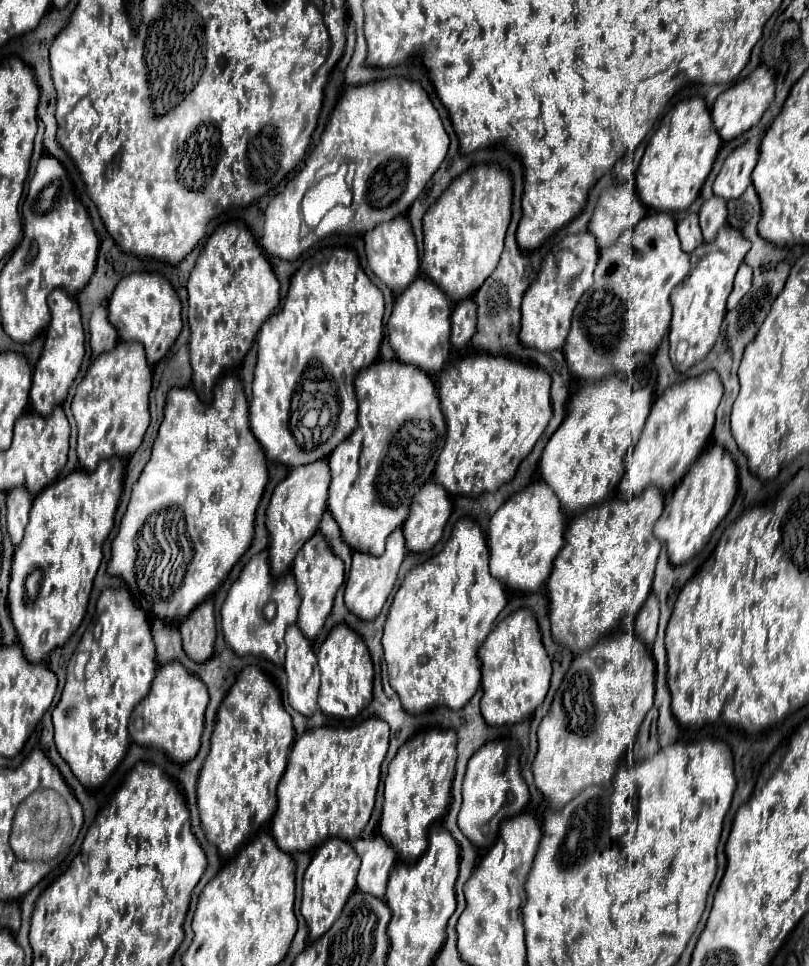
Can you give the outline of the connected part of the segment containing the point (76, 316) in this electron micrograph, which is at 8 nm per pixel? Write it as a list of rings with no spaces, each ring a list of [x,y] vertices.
[[[55,288],[51,298],[49,298],[49,306],[51,306],[51,324],[47,328],[47,340],[43,344],[43,352],[41,358],[35,366],[33,372],[33,386],[29,392],[29,400],[31,406],[37,414],[51,414],[53,406],[61,404],[73,384],[73,380],[77,378],[81,360],[85,356],[85,332],[81,326],[81,314],[79,314],[79,306],[77,302],[65,294],[61,288]]]

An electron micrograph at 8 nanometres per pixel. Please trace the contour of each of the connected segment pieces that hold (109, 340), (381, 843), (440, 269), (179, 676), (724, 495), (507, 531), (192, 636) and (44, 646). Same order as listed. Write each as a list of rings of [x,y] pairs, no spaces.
[[[97,306],[93,310],[91,322],[89,322],[89,332],[91,332],[89,344],[93,350],[93,358],[97,358],[97,354],[103,354],[103,352],[113,350],[117,346],[117,334],[115,334],[115,328],[107,320],[105,306]]]
[[[381,834],[369,836],[365,840],[357,840],[353,842],[353,848],[361,856],[357,888],[367,894],[375,894],[377,898],[383,898],[389,872],[397,862],[395,850],[391,848],[391,844],[387,844],[385,838],[381,838]]]
[[[479,164],[455,178],[423,218],[425,250],[421,270],[451,302],[471,298],[485,278],[495,270],[503,252],[503,238],[511,222],[513,184],[505,170],[493,164]]]
[[[179,662],[163,664],[157,670],[149,694],[133,710],[129,736],[139,746],[149,746],[165,752],[165,756],[177,764],[189,762],[195,758],[201,746],[207,700],[207,688],[199,678],[189,674]]]
[[[713,444],[697,458],[695,466],[691,466],[691,470],[685,474],[683,482],[675,488],[661,518],[655,524],[655,536],[667,546],[671,564],[683,566],[705,548],[715,528],[731,510],[735,494],[737,494],[737,466],[725,448]]]
[[[533,482],[513,494],[491,518],[489,524],[489,570],[501,584],[521,590],[539,592],[551,574],[551,566],[563,548],[565,520],[559,500],[545,482]]]
[[[205,600],[199,604],[183,622],[181,622],[181,640],[183,650],[193,662],[205,662],[211,658],[215,648],[215,614],[213,600]]]
[[[105,458],[95,472],[75,470],[55,480],[33,500],[25,538],[17,546],[9,582],[9,610],[23,652],[31,662],[43,662],[79,628],[93,578],[101,564],[101,546],[113,528],[123,490],[121,458]]]

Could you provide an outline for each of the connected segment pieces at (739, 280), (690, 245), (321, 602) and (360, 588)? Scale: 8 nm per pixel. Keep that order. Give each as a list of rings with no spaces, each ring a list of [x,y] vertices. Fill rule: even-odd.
[[[741,264],[737,276],[735,276],[735,286],[733,286],[733,292],[729,294],[729,300],[727,300],[727,308],[735,308],[739,304],[739,300],[749,292],[751,288],[751,268],[747,264]]]
[[[687,214],[679,224],[677,224],[677,234],[681,238],[681,246],[685,252],[693,252],[697,246],[703,244],[703,234],[699,228],[699,216],[697,214]]]
[[[317,532],[299,550],[299,554],[297,554],[295,562],[293,562],[293,576],[295,576],[295,582],[297,582],[299,596],[301,596],[297,626],[299,626],[299,630],[303,632],[305,638],[315,640],[315,636],[319,634],[319,630],[325,624],[325,618],[329,616],[329,612],[333,608],[335,594],[337,594],[339,586],[343,584],[343,562],[329,550],[327,540],[323,538],[323,534]]]
[[[395,528],[389,538],[387,538],[387,548],[381,556],[371,556],[371,554],[363,554],[363,552],[353,552],[353,564],[351,564],[351,572],[345,584],[345,606],[349,612],[353,612],[357,618],[361,620],[373,620],[379,616],[389,592],[395,586],[401,562],[407,554],[405,548],[405,538],[401,528]]]

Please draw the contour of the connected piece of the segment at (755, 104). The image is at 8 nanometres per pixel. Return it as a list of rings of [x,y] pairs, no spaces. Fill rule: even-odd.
[[[765,64],[757,66],[757,70],[753,70],[743,82],[735,84],[727,92],[719,94],[711,108],[711,118],[715,122],[719,136],[725,142],[729,142],[729,140],[737,138],[739,134],[747,132],[751,126],[755,126],[761,120],[761,116],[765,114],[765,110],[769,108],[769,104],[773,102],[773,94],[775,94],[775,74]]]

